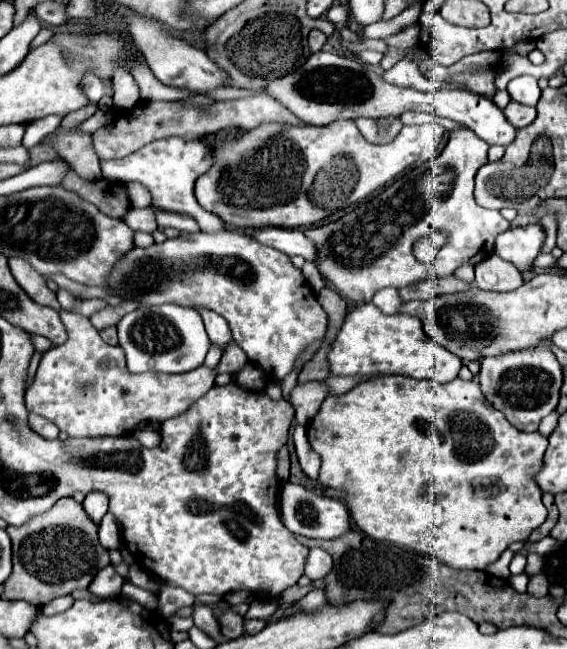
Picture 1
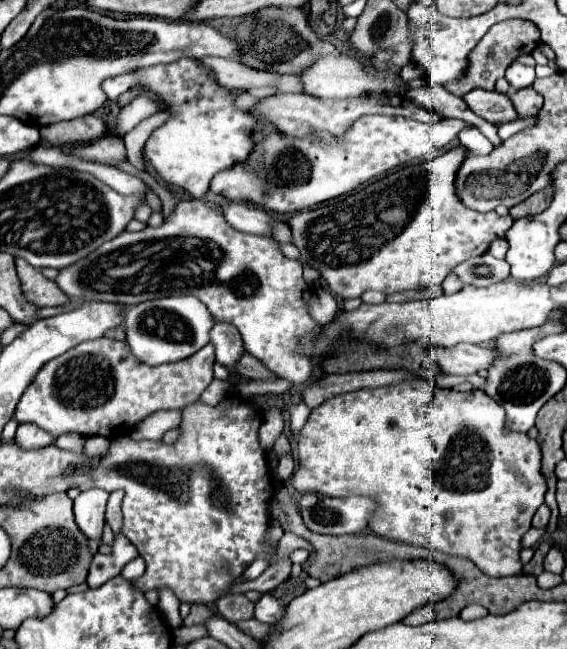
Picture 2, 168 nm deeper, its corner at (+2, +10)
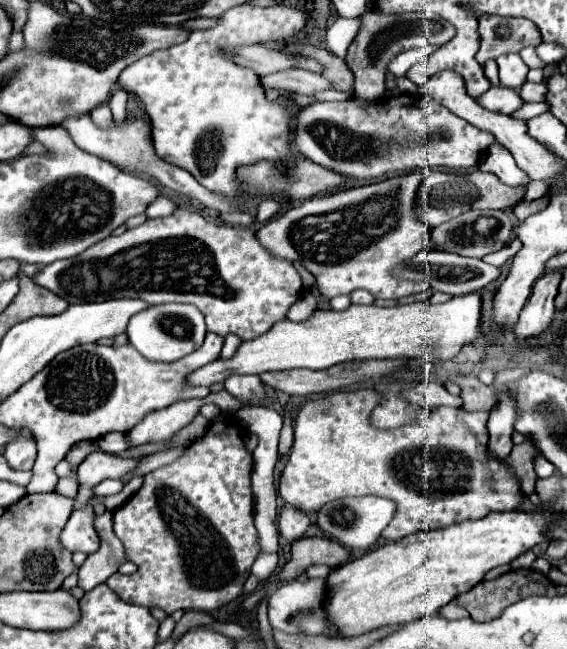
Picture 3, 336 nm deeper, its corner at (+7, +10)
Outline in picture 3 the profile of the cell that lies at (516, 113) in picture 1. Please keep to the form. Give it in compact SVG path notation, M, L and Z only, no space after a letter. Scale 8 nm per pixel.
M524 83L520 87L520 97L526 103L530 103L530 101L544 101L546 99L546 93L548 93L546 83Z

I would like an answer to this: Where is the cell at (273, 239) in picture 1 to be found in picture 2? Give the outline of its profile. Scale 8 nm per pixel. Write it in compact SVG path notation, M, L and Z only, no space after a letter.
M229 203L223 215L237 231L253 235L271 235L273 223L277 223L267 211L259 207L247 207L247 203Z

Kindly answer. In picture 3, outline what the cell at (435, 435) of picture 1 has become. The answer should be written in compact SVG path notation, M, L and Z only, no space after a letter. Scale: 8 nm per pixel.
M358 389L358 391L336 391L332 395L326 395L326 397L320 397L320 399L312 399L308 401L300 411L298 411L298 417L294 421L294 445L290 449L290 455L288 455L288 463L284 467L284 473L280 477L280 483L278 483L278 493L280 497L296 507L296 509L302 509L306 513L316 513L322 505L326 505L328 501L336 501L340 497L354 497L354 495L378 495L378 497L388 497L396 503L396 517L392 519L390 527L384 529L382 537L388 539L388 541L398 541L406 535L412 535L416 531L432 531L432 529L440 529L440 527L448 527L448 525L454 525L454 523L460 523L460 521L468 521L468 519L480 519L484 517L486 513L490 511L512 511L512 509L518 509L520 501L522 501L522 493L520 493L520 485L514 477L514 473L508 469L508 465L500 459L496 459L490 451L488 451L488 431L486 431L486 421L488 421L488 413L484 411L474 411L474 413L468 413L464 409L452 409L452 407L440 407L436 411L432 411L430 415L428 413L420 413L418 419L412 423L412 425L404 425L404 427L398 427L398 429L390 429L390 431L380 431L380 429L374 429L370 425L370 413L372 409L380 403L380 397L376 391L372 389Z

